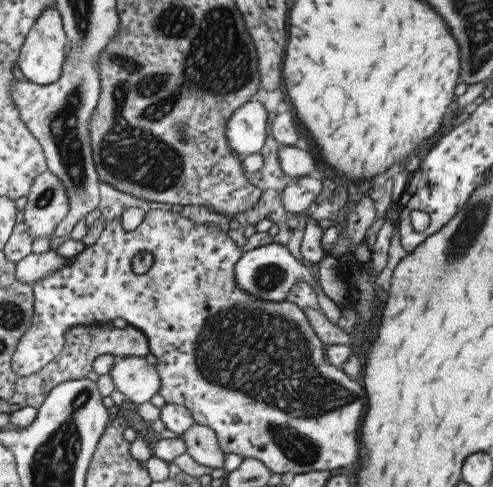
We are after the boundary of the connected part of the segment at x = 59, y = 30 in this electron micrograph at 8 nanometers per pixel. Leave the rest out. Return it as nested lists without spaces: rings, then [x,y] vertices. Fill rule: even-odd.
[[[50,5],[42,11],[34,26],[29,30],[26,40],[22,44],[22,50],[20,50],[18,66],[30,82],[47,85],[60,78],[67,51],[68,42],[64,27],[62,27],[62,15],[60,15],[57,5]]]

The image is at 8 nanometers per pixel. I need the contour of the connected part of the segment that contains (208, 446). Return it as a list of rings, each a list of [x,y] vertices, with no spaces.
[[[192,424],[184,435],[179,437],[185,443],[187,454],[199,465],[211,469],[224,468],[226,453],[220,448],[216,432],[202,424]]]

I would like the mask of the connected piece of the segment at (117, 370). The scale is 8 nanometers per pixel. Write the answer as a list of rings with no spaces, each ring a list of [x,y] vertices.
[[[114,356],[116,363],[111,378],[118,392],[135,404],[150,402],[162,387],[160,374],[140,356]]]

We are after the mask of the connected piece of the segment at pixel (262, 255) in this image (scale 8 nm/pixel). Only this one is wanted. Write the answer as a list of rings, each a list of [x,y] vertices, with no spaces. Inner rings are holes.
[[[273,242],[244,252],[242,258],[234,266],[234,277],[236,277],[236,285],[242,287],[246,293],[268,302],[285,301],[290,288],[296,282],[306,282],[316,292],[319,306],[332,324],[337,325],[341,316],[342,309],[322,292],[321,286],[317,286],[316,276],[310,264],[304,265],[282,243]]]

